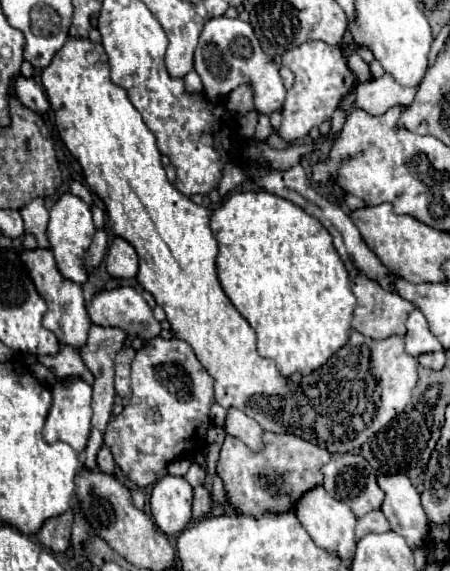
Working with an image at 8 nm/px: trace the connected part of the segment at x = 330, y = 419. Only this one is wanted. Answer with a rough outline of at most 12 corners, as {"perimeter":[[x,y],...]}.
{"perimeter":[[70,37],[42,71],[60,137],[140,257],[138,283],[262,429],[350,453],[418,361],[352,331],[298,385],[218,281],[208,209]]}

